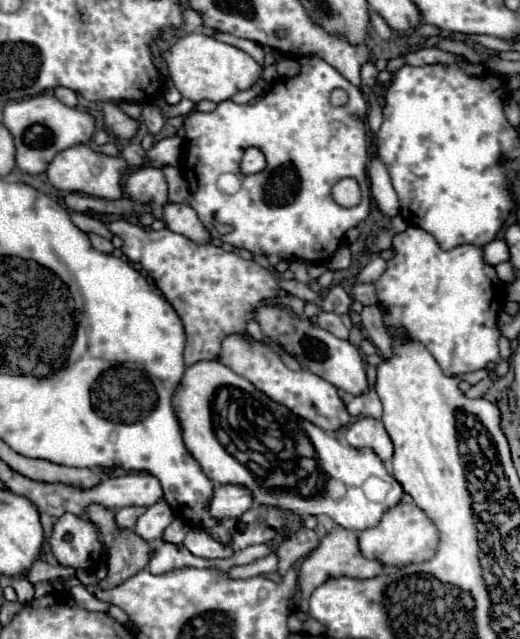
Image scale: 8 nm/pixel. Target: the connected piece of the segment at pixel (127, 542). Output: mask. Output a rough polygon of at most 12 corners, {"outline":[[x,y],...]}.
{"outline":[[88,505],[108,547],[102,589],[122,585],[150,563],[150,543],[134,527],[120,529],[116,513]]}

